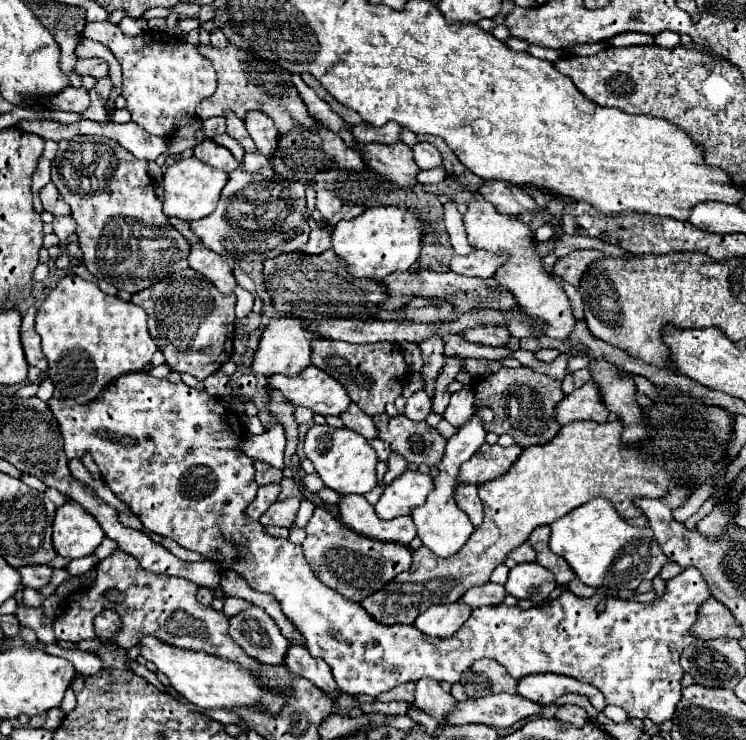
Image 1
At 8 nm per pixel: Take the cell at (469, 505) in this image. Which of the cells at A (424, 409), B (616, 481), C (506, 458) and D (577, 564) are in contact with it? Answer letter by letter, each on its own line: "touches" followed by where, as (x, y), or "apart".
A: apart
B: touches (482, 507)
C: touches (467, 483)
D: apart

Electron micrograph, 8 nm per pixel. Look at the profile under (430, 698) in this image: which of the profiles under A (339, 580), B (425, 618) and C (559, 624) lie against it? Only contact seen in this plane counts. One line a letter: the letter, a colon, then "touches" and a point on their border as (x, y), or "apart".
A: apart
B: apart
C: touches (428, 677)

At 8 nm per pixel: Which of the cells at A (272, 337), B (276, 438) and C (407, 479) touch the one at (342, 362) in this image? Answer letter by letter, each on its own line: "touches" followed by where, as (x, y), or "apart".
A: touches (311, 349)
B: apart
C: apart

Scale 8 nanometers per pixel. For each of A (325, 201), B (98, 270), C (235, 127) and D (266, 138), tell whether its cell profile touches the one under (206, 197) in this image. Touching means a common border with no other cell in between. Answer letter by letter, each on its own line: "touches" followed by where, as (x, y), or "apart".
A: apart
B: touches (162, 210)
C: apart
D: apart

